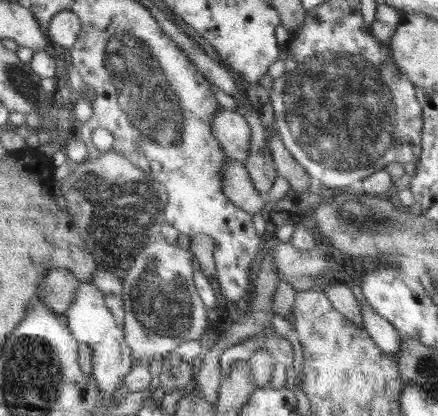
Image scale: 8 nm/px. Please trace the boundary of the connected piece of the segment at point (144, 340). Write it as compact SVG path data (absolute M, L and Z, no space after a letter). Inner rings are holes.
M158 238L150 243L130 265L123 276L121 292L125 319L123 324L124 345L130 347L134 364L150 364L158 355L165 355L174 351L175 348L188 341L206 340L209 328L213 323L214 314L208 310L201 301L193 283L193 271L197 266L191 249L184 249L175 242L168 242L164 238Z

